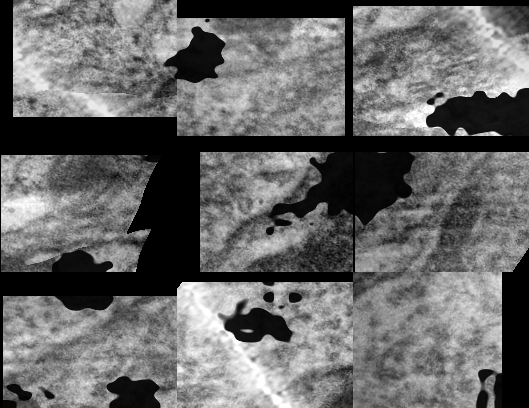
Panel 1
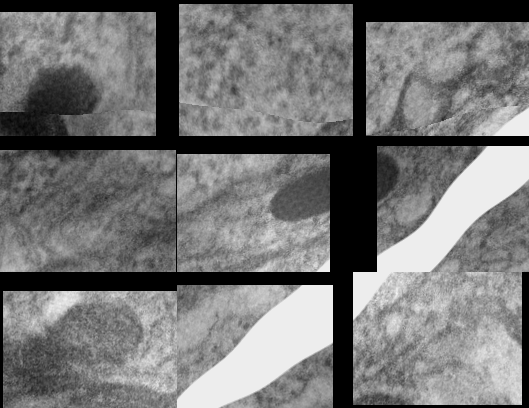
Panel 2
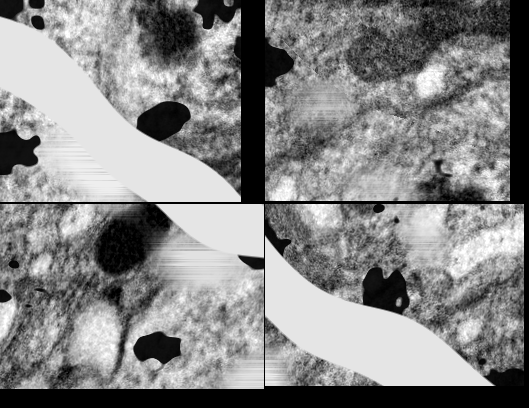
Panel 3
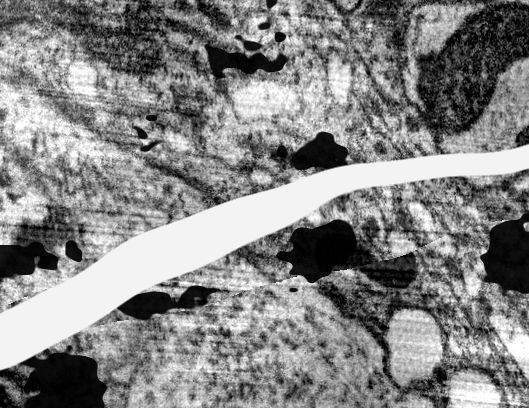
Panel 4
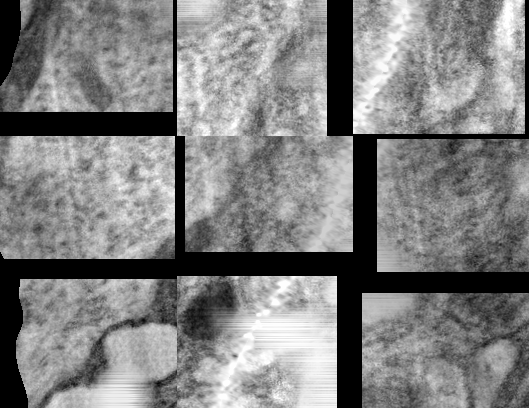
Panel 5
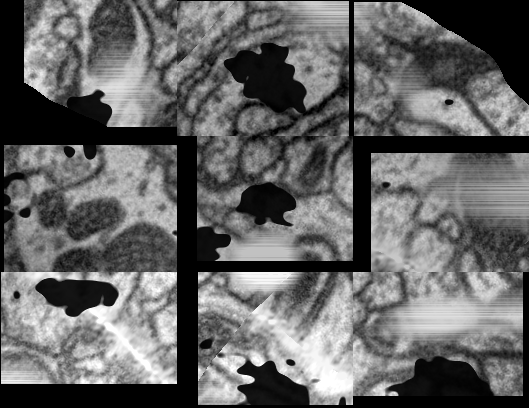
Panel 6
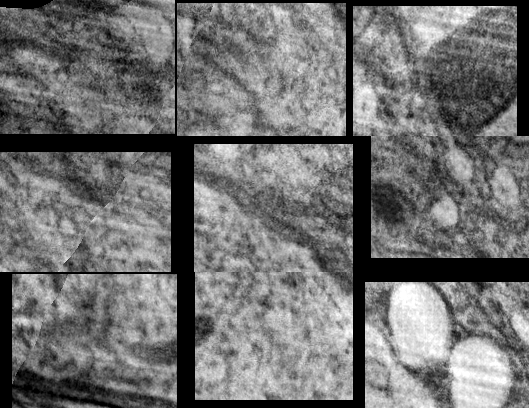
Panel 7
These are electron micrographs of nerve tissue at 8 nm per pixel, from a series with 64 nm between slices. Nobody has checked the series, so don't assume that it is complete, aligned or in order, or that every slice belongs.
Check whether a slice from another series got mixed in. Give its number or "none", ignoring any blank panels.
6

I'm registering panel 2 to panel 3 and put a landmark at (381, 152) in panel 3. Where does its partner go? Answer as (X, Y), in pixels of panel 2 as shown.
(100, 198)

